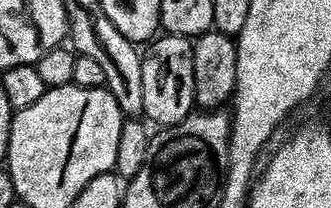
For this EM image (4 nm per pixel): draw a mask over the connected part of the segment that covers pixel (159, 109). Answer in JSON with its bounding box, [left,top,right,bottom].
[141,33,196,128]

